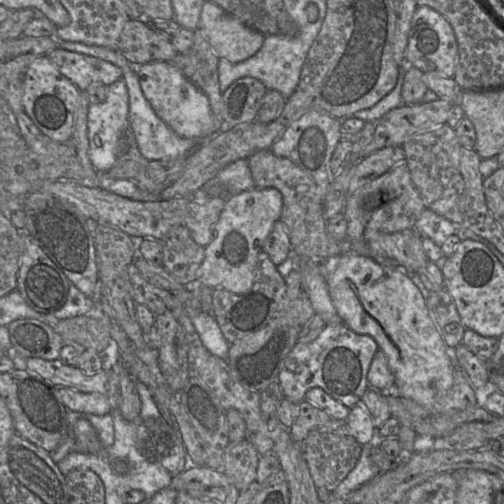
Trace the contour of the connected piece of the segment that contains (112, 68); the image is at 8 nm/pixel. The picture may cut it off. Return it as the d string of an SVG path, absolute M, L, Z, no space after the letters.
M57 48L47 54L56 69L80 91L92 84L108 86L122 79L120 67L100 58Z

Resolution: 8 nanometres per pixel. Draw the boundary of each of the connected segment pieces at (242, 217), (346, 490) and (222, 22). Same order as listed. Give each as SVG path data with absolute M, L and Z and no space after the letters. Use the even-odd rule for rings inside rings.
M255 188L226 198L220 217L213 228L211 242L204 248L205 257L198 281L214 290L224 289L235 294L251 291L259 252L274 224L280 220L283 207L281 193L273 188Z
M375 432L372 441L366 445L362 445L362 454L357 464L332 492L335 496L346 496L362 485L372 481L381 473L370 460L370 452L372 447L379 446L380 442L381 440Z
M210 1L203 4L199 29L216 55L232 63L242 62L255 55L265 39L262 33L247 27Z

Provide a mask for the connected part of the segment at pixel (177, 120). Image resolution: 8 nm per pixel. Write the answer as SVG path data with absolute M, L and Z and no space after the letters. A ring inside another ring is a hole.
M156 61L136 66L142 92L155 113L178 135L200 139L213 134L214 118L207 96L169 62Z

